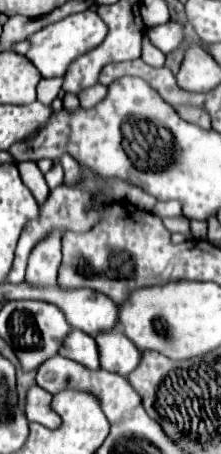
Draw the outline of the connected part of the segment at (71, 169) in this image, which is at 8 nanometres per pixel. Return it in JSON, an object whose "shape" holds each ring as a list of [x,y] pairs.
{"shape":[[[63,154],[63,156],[59,158],[59,162],[61,162],[63,170],[65,170],[65,182],[71,182],[71,180],[81,182],[81,170],[79,170],[79,164],[75,162],[75,158],[73,158],[71,154]]]}

